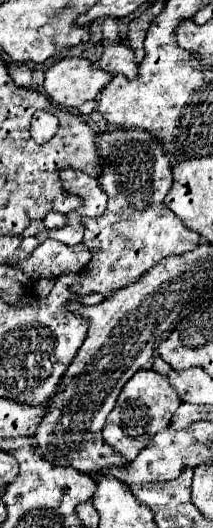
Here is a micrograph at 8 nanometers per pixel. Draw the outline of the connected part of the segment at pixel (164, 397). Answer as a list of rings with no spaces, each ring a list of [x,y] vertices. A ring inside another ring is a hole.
[[[139,370],[133,374],[133,378],[123,386],[115,408],[109,412],[105,428],[103,428],[103,440],[125,460],[133,460],[139,450],[157,434],[159,430],[169,426],[169,420],[173,412],[179,408],[181,400],[177,392],[165,382],[165,376],[155,370]]]

